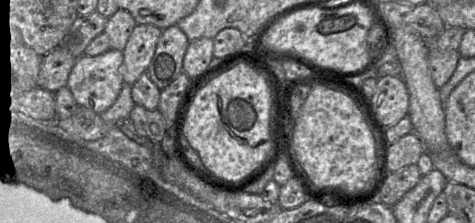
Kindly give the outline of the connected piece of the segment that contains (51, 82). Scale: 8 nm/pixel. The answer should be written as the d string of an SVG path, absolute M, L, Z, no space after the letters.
M54 48L53 53L48 52L42 57L38 74L38 84L51 92L57 92L67 87L68 77L76 62L75 57L62 48Z

